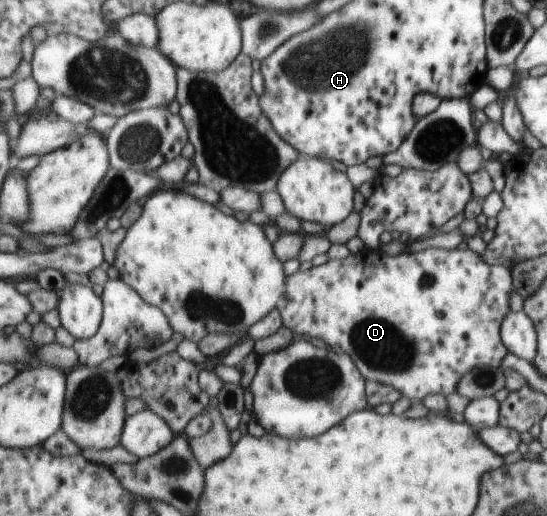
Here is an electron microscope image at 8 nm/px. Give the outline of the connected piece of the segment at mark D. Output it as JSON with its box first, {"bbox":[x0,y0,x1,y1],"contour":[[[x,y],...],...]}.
{"bbox":[277,247,513,402],"contour":[[[429,247],[419,252],[405,252],[396,256],[387,256],[380,250],[370,250],[363,248],[356,254],[349,254],[345,259],[328,259],[325,263],[312,266],[308,270],[296,271],[289,275],[286,288],[282,288],[282,296],[278,300],[277,308],[282,320],[282,326],[288,328],[298,338],[307,338],[311,341],[326,346],[338,346],[346,356],[351,356],[353,363],[357,365],[358,372],[366,380],[374,380],[382,384],[388,384],[392,388],[398,390],[402,396],[409,400],[421,402],[424,396],[428,394],[442,394],[448,396],[452,392],[456,392],[458,388],[458,380],[462,380],[462,376],[466,372],[470,372],[472,368],[478,366],[490,366],[492,368],[500,368],[500,362],[507,353],[506,348],[502,346],[502,336],[500,328],[502,320],[508,312],[508,296],[512,292],[513,278],[510,278],[510,272],[505,266],[490,266],[482,260],[482,256],[470,250],[444,250],[442,248]]]}

